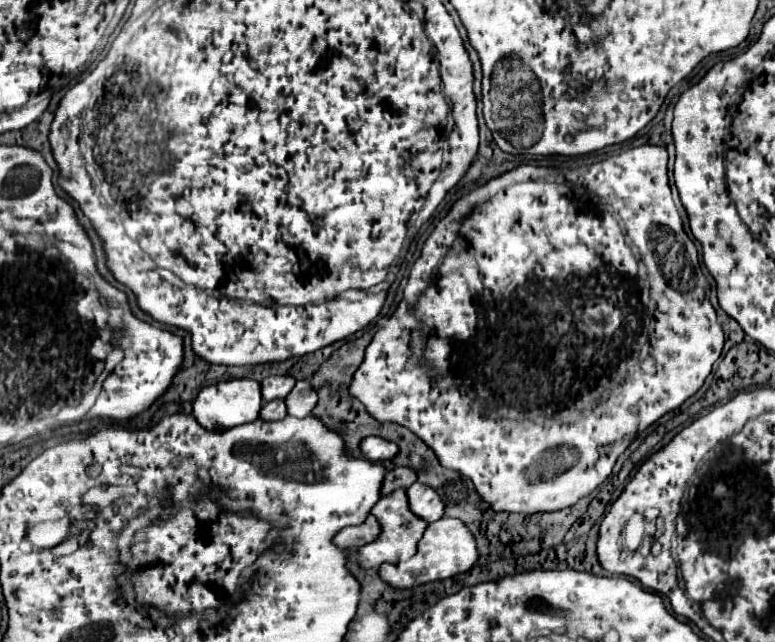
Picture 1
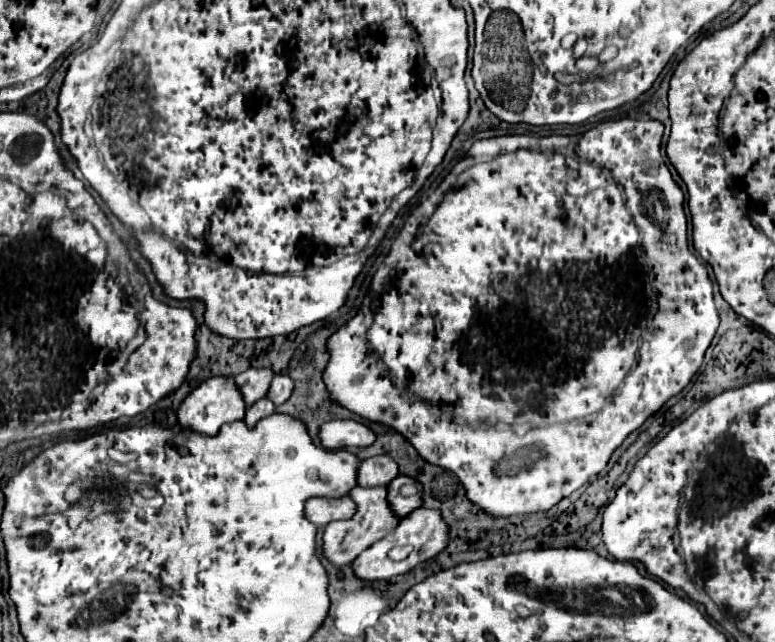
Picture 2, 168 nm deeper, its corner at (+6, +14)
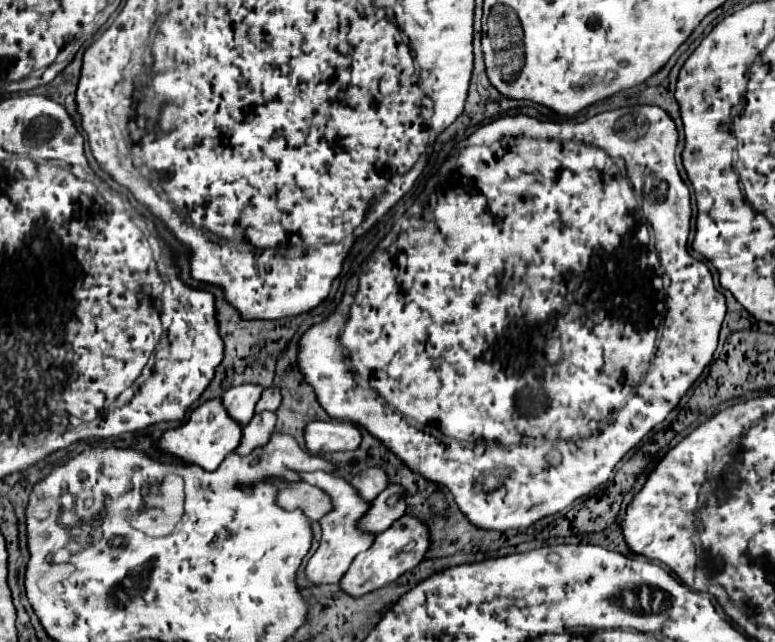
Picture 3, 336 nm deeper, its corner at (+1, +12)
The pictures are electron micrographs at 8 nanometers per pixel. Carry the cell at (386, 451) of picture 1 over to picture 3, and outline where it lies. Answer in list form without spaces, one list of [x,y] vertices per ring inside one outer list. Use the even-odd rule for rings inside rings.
[[[312,421],[306,425],[306,447],[310,453],[354,451],[362,443],[360,429],[350,421]]]

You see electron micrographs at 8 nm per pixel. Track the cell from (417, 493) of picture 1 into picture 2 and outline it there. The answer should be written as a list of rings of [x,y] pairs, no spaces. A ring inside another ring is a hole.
[[[397,475],[397,477],[387,485],[387,501],[389,501],[391,511],[393,511],[397,517],[405,517],[405,515],[409,515],[413,509],[421,507],[421,491],[415,489],[413,495],[403,497],[403,495],[399,493],[399,489],[401,489],[403,485],[417,485],[417,481],[413,481],[411,477],[405,477],[405,475]]]

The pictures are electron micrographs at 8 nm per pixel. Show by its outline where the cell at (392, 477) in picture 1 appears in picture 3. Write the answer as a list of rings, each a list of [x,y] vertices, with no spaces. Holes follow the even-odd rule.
[[[370,467],[352,477],[350,483],[356,487],[358,495],[370,501],[374,495],[380,495],[388,487],[388,475],[382,471],[382,467]]]

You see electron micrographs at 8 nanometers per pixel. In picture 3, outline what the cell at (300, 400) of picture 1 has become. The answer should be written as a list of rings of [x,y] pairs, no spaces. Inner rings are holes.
[[[276,385],[264,389],[258,405],[256,405],[256,411],[276,411],[282,403],[282,395],[280,395],[280,389]]]

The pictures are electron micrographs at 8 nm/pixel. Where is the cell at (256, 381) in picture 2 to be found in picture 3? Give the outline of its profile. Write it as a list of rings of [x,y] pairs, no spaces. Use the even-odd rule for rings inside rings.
[[[244,383],[244,385],[232,387],[230,391],[226,391],[222,401],[224,401],[224,407],[228,409],[228,413],[234,415],[234,419],[240,425],[246,425],[254,417],[254,407],[256,407],[262,391],[264,389],[258,387],[256,383]]]

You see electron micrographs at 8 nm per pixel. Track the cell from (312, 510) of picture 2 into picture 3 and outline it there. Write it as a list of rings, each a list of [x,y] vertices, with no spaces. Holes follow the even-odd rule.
[[[274,479],[272,483],[280,489],[280,495],[278,495],[280,507],[302,509],[310,521],[320,521],[322,515],[330,513],[330,497],[322,489],[304,481],[286,485],[284,481]]]

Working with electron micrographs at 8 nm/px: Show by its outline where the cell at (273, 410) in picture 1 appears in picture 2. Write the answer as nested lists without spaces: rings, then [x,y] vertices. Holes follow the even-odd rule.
[[[263,397],[261,401],[257,401],[255,405],[251,405],[251,407],[247,409],[245,423],[247,423],[247,427],[249,427],[249,429],[253,429],[253,427],[257,425],[257,421],[261,421],[261,419],[265,419],[265,417],[273,415],[273,413],[275,413],[275,405],[273,405],[267,397]]]

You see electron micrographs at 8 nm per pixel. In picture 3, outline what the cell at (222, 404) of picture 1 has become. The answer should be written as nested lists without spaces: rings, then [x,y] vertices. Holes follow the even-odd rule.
[[[208,399],[206,403],[202,403],[192,411],[186,423],[182,423],[176,429],[164,431],[164,435],[158,441],[158,447],[164,453],[184,459],[186,463],[196,463],[206,471],[216,471],[218,465],[224,461],[224,457],[238,447],[240,437],[242,437],[242,425],[234,417],[230,417],[222,399]]]

